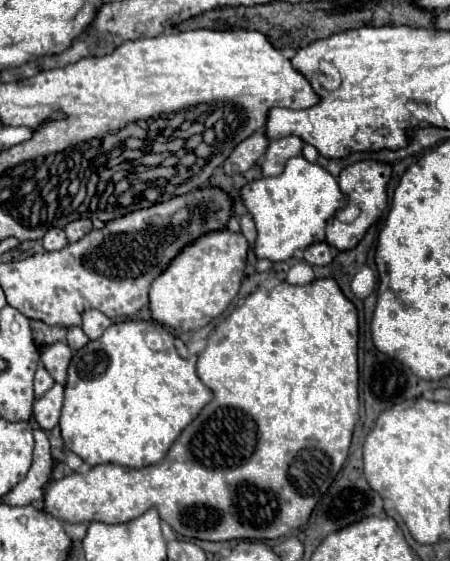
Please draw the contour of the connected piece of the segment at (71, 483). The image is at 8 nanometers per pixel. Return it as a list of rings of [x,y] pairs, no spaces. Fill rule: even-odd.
[[[320,278],[306,286],[292,286],[288,282],[280,282],[276,288],[266,290],[258,288],[252,292],[240,308],[236,308],[232,314],[228,314],[218,326],[216,334],[210,336],[206,350],[198,356],[198,378],[214,392],[214,400],[202,408],[202,412],[196,416],[192,424],[184,428],[180,438],[172,444],[168,456],[152,466],[132,470],[118,464],[100,464],[90,468],[88,472],[72,472],[70,476],[64,476],[60,480],[52,480],[44,490],[44,512],[60,518],[64,522],[104,522],[104,524],[122,524],[138,518],[150,508],[156,508],[160,518],[166,520],[178,534],[186,538],[200,538],[200,540],[234,540],[234,538],[246,538],[246,540],[274,540],[290,530],[296,530],[304,526],[310,518],[310,512],[318,504],[320,496],[330,490],[330,486],[342,470],[349,456],[354,429],[359,421],[359,393],[358,393],[358,346],[344,346],[344,334],[348,338],[358,338],[358,312],[356,306],[342,294],[340,286],[332,278]]]

